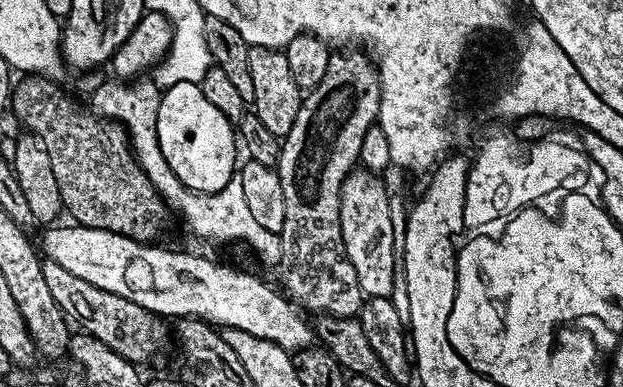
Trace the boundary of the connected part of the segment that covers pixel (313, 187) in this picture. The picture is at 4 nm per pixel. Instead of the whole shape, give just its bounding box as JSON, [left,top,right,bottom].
[277,49,381,319]

